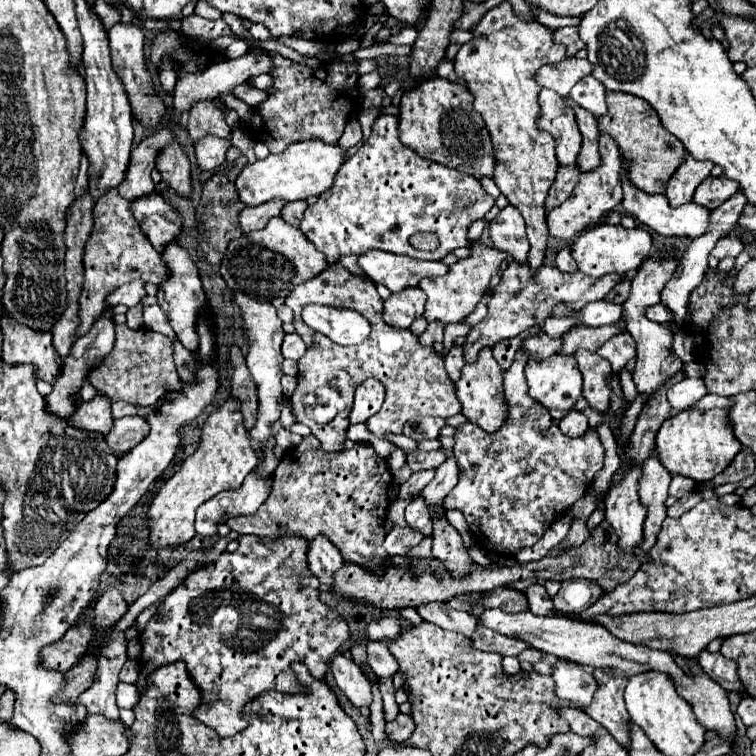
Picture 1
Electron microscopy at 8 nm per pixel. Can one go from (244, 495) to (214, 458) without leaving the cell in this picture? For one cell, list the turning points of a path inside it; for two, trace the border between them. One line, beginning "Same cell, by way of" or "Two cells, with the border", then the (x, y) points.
Two cells, with the border (196, 534), (194, 523), (197, 508), (203, 502), (208, 502), (225, 490), (239, 488), (245, 481), (245, 478), (257, 467)

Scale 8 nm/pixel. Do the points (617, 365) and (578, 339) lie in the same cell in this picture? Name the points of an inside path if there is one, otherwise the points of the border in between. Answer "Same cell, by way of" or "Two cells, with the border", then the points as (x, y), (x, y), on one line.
Two cells, with the border (597, 353), (597, 350), (605, 342), (608, 342), (609, 338), (626, 331)

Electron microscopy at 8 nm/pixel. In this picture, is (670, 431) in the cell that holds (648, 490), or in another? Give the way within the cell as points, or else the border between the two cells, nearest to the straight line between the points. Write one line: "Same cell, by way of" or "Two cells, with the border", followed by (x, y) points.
Two cells, with the border (654, 451), (656, 452), (659, 462), (661, 462), (661, 464), (665, 467), (665, 470), (672, 475)

